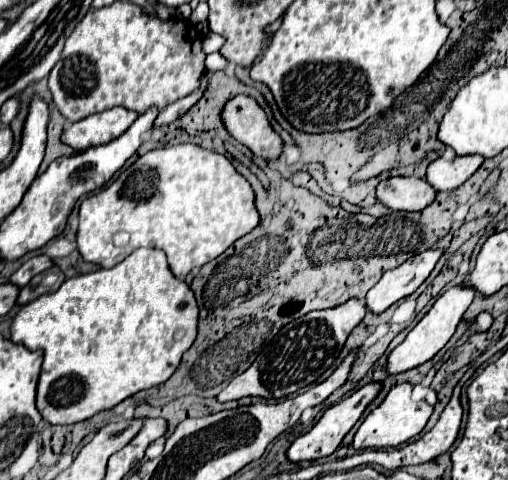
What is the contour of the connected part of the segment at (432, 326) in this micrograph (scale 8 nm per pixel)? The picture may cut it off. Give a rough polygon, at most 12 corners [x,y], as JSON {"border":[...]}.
{"border":[[449,288],[389,354],[387,376],[431,360],[475,294]]}

